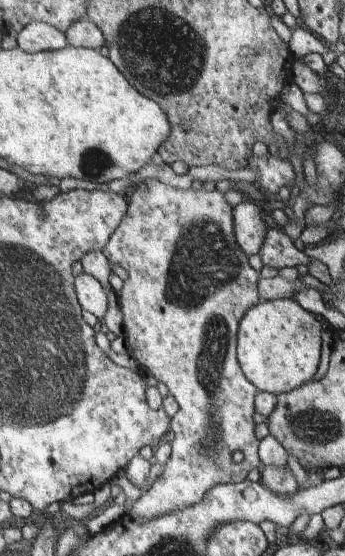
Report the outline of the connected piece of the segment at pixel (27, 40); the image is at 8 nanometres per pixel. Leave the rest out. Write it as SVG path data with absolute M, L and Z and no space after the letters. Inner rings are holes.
M45 22L29 24L17 35L17 44L27 53L53 51L67 46L67 38L63 32Z

